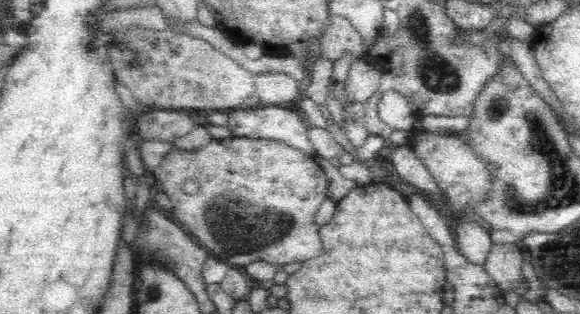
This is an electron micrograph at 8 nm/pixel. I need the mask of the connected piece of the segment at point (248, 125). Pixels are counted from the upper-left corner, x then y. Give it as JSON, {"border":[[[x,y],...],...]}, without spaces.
{"border":[[[250,104],[246,108],[240,110],[226,110],[226,114],[230,116],[228,122],[228,130],[234,138],[254,138],[254,140],[272,140],[272,142],[280,142],[286,144],[294,150],[300,150],[304,156],[316,156],[314,146],[310,144],[310,136],[308,136],[308,126],[304,126],[304,122],[300,120],[298,114],[294,114],[292,110],[280,108],[280,106],[258,106],[258,104]]]}

